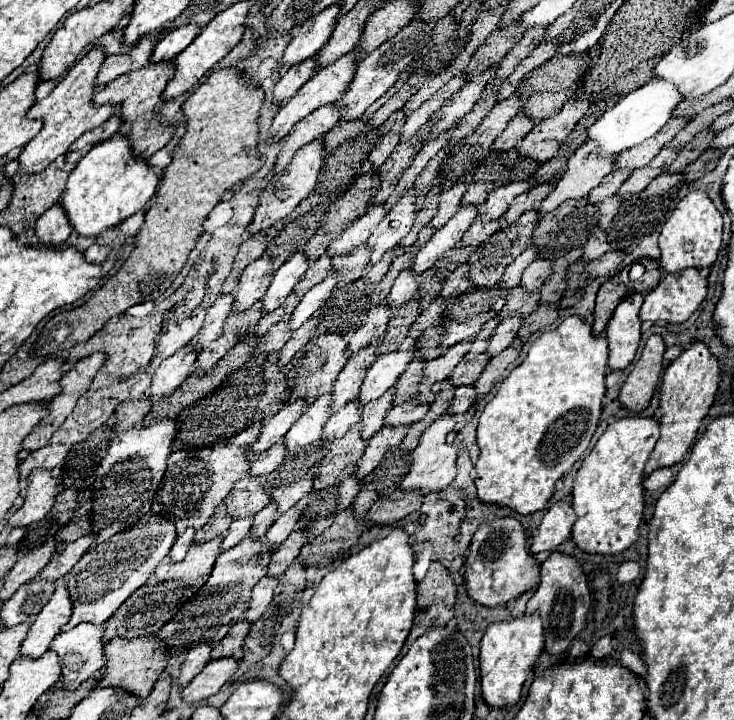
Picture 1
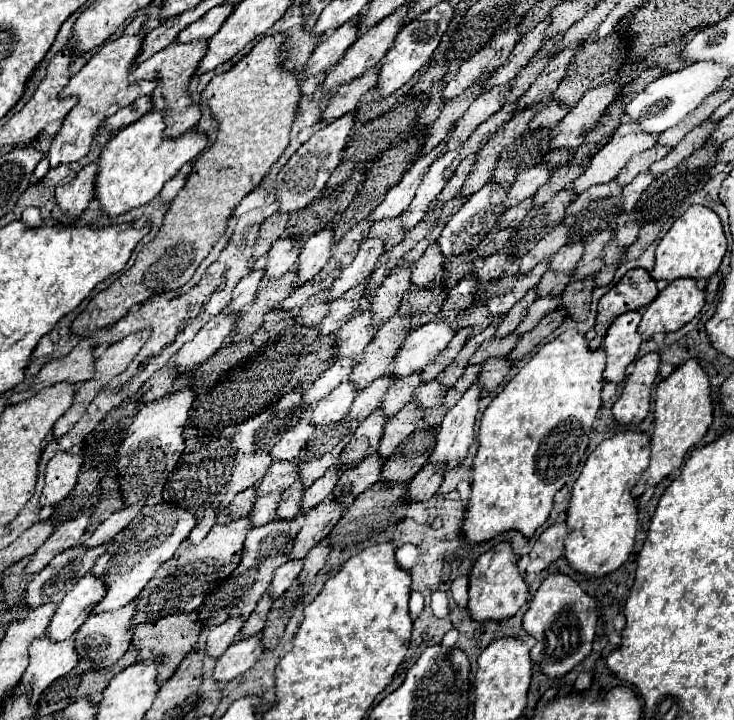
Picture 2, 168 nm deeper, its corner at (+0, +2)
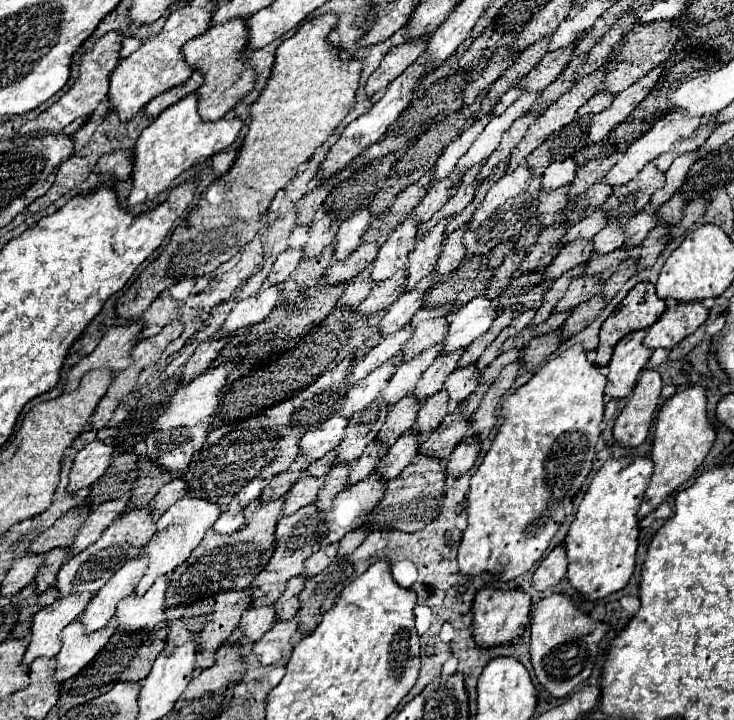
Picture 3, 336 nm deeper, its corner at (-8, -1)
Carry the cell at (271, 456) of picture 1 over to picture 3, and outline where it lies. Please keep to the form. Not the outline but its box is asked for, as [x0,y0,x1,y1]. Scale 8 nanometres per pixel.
[299,416,347,460]

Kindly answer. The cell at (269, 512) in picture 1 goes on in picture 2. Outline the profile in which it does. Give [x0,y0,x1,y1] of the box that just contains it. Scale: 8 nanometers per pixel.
[277,481,305,519]

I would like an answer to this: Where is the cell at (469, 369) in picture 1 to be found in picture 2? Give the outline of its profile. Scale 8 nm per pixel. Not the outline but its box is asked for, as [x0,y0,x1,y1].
[483,333,521,361]

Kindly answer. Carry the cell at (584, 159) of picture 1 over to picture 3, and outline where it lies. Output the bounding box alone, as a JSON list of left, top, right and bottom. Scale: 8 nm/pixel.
[603,112,701,186]

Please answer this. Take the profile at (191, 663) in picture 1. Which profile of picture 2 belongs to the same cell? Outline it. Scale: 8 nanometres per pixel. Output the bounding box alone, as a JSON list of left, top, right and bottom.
[205,617,245,657]

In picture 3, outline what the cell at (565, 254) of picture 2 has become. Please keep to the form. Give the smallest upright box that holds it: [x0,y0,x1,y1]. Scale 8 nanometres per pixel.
[591,226,623,256]

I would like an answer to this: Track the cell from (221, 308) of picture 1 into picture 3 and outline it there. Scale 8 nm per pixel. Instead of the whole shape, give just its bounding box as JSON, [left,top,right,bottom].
[267,248,301,286]

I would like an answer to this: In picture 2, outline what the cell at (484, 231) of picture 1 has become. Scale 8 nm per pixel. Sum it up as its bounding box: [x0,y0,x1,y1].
[499,199,533,227]

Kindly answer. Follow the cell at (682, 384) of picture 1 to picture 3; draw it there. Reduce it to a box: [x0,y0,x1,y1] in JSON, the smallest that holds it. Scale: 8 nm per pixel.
[637,384,715,518]

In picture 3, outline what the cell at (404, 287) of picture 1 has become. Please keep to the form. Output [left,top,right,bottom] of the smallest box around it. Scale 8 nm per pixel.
[435,226,467,276]

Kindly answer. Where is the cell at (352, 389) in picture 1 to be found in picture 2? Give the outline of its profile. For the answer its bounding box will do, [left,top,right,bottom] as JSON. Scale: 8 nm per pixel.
[351,315,411,389]

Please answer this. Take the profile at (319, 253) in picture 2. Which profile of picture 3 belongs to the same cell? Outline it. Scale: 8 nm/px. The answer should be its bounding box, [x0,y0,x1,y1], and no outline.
[333,210,371,260]

